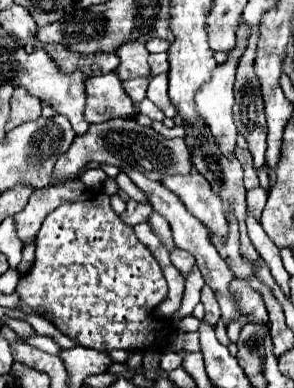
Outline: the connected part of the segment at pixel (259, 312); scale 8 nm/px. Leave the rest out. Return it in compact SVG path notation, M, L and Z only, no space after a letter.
M234 279L230 283L230 293L236 297L238 311L240 311L240 317L236 317L228 323L228 337L232 343L236 343L244 325L268 323L268 311L264 307L260 293L256 293L248 283L244 283L240 279Z

